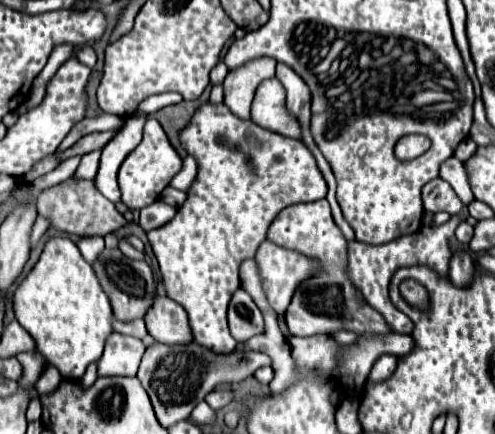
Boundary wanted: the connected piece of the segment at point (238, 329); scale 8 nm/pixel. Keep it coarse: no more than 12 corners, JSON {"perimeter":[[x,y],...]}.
{"perimeter":[[244,289],[230,301],[232,337],[244,343],[264,331],[262,311]]}

